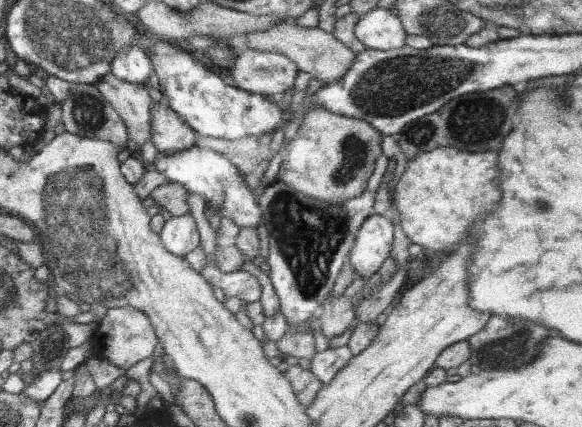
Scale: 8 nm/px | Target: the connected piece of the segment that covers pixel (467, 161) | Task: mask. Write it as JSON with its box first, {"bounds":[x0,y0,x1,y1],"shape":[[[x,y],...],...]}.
{"bounds":[392,147,502,253],"shape":[[[439,147],[429,152],[422,152],[416,158],[407,160],[408,166],[395,186],[392,198],[398,206],[402,230],[414,244],[419,244],[430,253],[440,252],[452,244],[462,243],[472,234],[472,226],[482,220],[486,214],[498,208],[502,193],[498,189],[500,170],[498,154],[482,152],[466,154],[452,147]]]}

